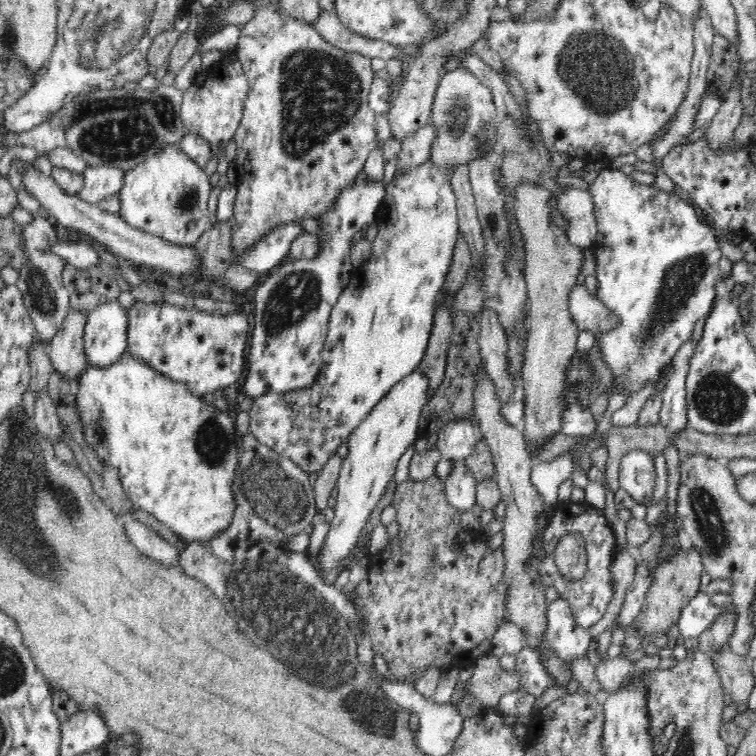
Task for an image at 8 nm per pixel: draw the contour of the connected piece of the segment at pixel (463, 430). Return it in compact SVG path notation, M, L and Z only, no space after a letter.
M456 419L437 432L436 447L448 460L465 459L481 439L476 424L470 419Z

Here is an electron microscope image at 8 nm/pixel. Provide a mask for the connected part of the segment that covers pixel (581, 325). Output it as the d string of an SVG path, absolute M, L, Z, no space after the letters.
M585 285L576 286L570 293L569 312L579 331L608 333L620 320L598 298L588 292Z

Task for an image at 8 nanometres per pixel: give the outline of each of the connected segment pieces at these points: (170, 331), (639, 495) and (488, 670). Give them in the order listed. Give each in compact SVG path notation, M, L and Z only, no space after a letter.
M136 301L127 310L128 332L126 353L142 359L144 363L182 382L194 396L234 386L246 368L248 348L248 316L239 313L214 314L198 311L190 306L180 309L166 302L146 304Z
M632 449L621 458L618 468L619 486L646 507L652 504L656 484L653 455L645 450Z
M491 653L481 655L472 666L472 677L467 684L467 692L476 698L479 704L479 711L488 711L490 707L496 707L499 698L507 692L514 692L521 686L521 676L517 669L514 672L504 670L499 663L499 658Z

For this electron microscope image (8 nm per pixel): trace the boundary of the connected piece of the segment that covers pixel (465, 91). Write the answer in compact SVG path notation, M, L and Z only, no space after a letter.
M466 67L455 68L453 72L442 72L440 77L430 116L430 123L436 129L430 159L450 178L452 168L460 164L468 165L478 156L474 138L476 134L480 134L482 124L495 124L500 119L500 115L494 105L490 88L482 84L482 81L478 80Z

